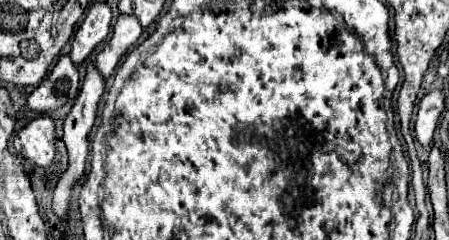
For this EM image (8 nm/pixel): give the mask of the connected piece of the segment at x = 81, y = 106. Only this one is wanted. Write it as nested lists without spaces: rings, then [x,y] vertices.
[[[90,61],[88,67],[86,67],[86,79],[84,79],[84,83],[82,83],[82,87],[80,87],[80,93],[78,93],[78,97],[76,97],[76,101],[74,101],[70,113],[68,113],[66,119],[64,119],[64,137],[62,137],[62,139],[64,139],[66,147],[68,147],[70,167],[68,167],[68,171],[62,175],[62,179],[58,181],[56,189],[54,189],[54,211],[56,211],[58,217],[64,217],[64,215],[66,215],[66,207],[68,207],[68,199],[70,199],[72,187],[74,187],[74,183],[78,181],[78,177],[80,177],[82,171],[84,171],[84,161],[86,161],[86,157],[88,157],[88,133],[90,133],[90,129],[94,127],[96,111],[98,111],[98,101],[100,101],[100,97],[102,97],[102,93],[104,93],[104,87],[106,87],[106,79],[104,79],[102,73],[96,69],[94,61]]]

